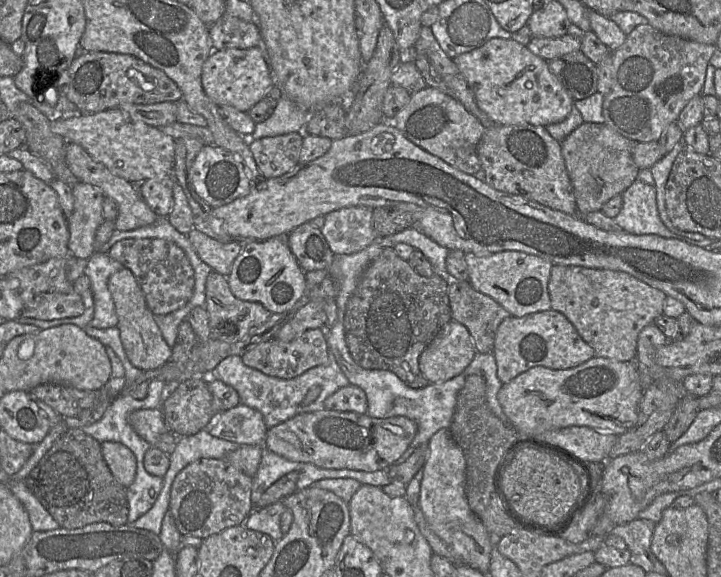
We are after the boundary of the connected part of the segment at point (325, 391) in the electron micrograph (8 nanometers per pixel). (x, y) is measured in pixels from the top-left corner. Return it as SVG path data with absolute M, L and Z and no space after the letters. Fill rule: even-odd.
M330 350L328 361L324 365L311 368L292 379L268 376L246 366L238 355L228 356L223 359L217 367L211 371L210 377L212 379L219 379L233 387L239 394L240 403L256 409L262 414L267 428L274 427L300 413L325 409L325 399L338 389L350 384ZM315 385L319 385L322 388L319 396L314 401L305 403L308 390Z

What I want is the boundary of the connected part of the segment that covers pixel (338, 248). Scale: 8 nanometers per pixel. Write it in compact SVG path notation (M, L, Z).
M344 207L327 213L320 230L335 255L350 255L379 238L373 228L372 217L373 209L370 207Z

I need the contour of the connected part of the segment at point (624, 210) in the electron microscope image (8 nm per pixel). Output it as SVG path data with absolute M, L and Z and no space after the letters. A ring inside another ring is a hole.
M636 178L622 193L622 198L621 211L613 219L624 232L633 235L654 234L679 240L680 235L672 233L660 219L654 186Z

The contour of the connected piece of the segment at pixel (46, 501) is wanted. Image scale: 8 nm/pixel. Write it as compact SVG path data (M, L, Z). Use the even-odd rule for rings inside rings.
M81 428L67 429L24 482L60 527L77 529L98 522L114 526L128 523L127 488L111 472L101 443Z

